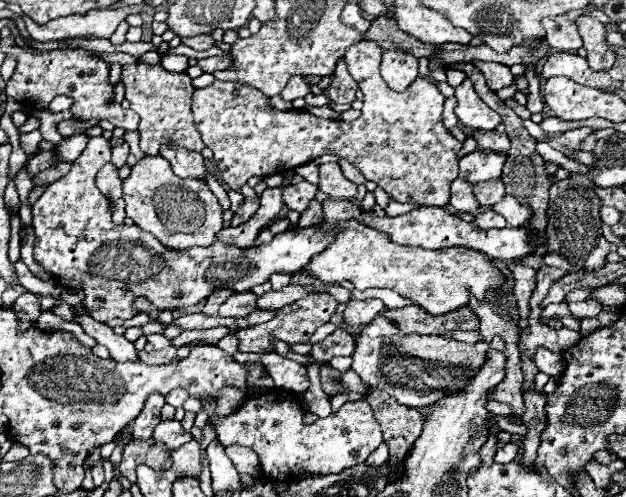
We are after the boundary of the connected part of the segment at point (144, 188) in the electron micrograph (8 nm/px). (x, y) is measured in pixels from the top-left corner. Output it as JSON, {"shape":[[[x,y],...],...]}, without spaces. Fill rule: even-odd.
{"shape":[[[145,156],[131,168],[129,178],[123,180],[123,200],[127,202],[127,216],[173,250],[209,246],[223,228],[223,210],[207,182],[175,176],[163,156]]]}

